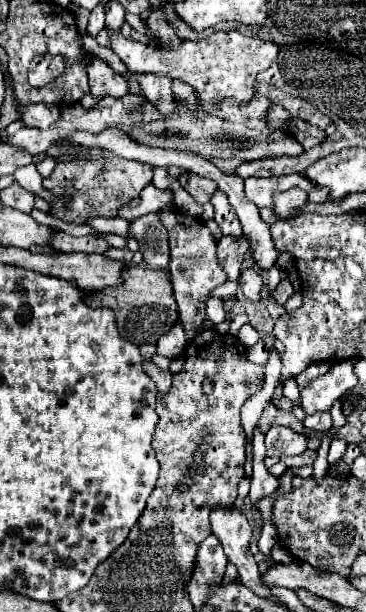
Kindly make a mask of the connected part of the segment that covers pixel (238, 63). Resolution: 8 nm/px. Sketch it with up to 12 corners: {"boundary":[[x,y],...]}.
{"boundary":[[218,31],[174,49],[110,33],[130,73],[188,83],[200,109],[248,103],[276,43]]}

